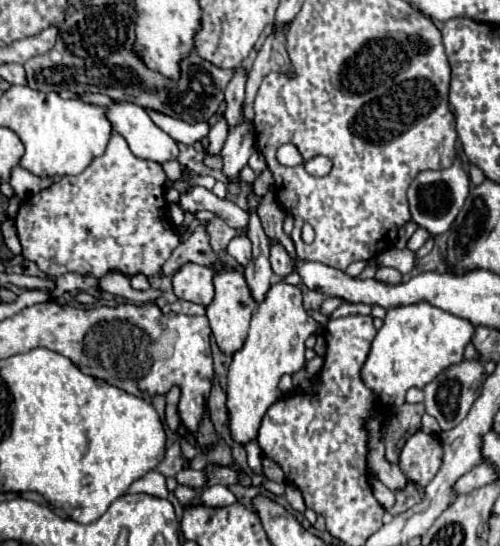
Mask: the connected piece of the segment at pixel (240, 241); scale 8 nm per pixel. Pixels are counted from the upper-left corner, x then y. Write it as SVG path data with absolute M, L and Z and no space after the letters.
M245 233L233 237L229 241L229 245L227 245L227 253L231 257L235 257L239 265L245 267L249 263L249 259L251 259L251 241L249 241L249 237Z

